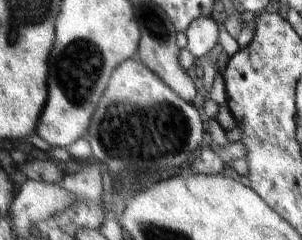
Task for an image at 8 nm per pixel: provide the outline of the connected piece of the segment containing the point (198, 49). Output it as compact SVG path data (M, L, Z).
M211 16L196 18L184 33L187 38L186 48L194 57L204 56L210 52L219 39L217 24Z

